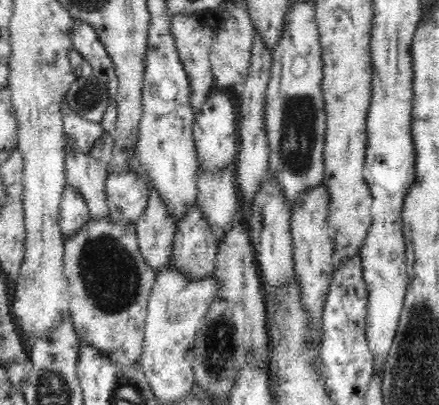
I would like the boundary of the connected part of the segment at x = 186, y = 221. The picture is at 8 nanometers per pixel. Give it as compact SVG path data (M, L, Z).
M197 204L176 222L172 246L173 263L187 277L198 279L213 275L218 253L215 233L210 230L207 219Z

